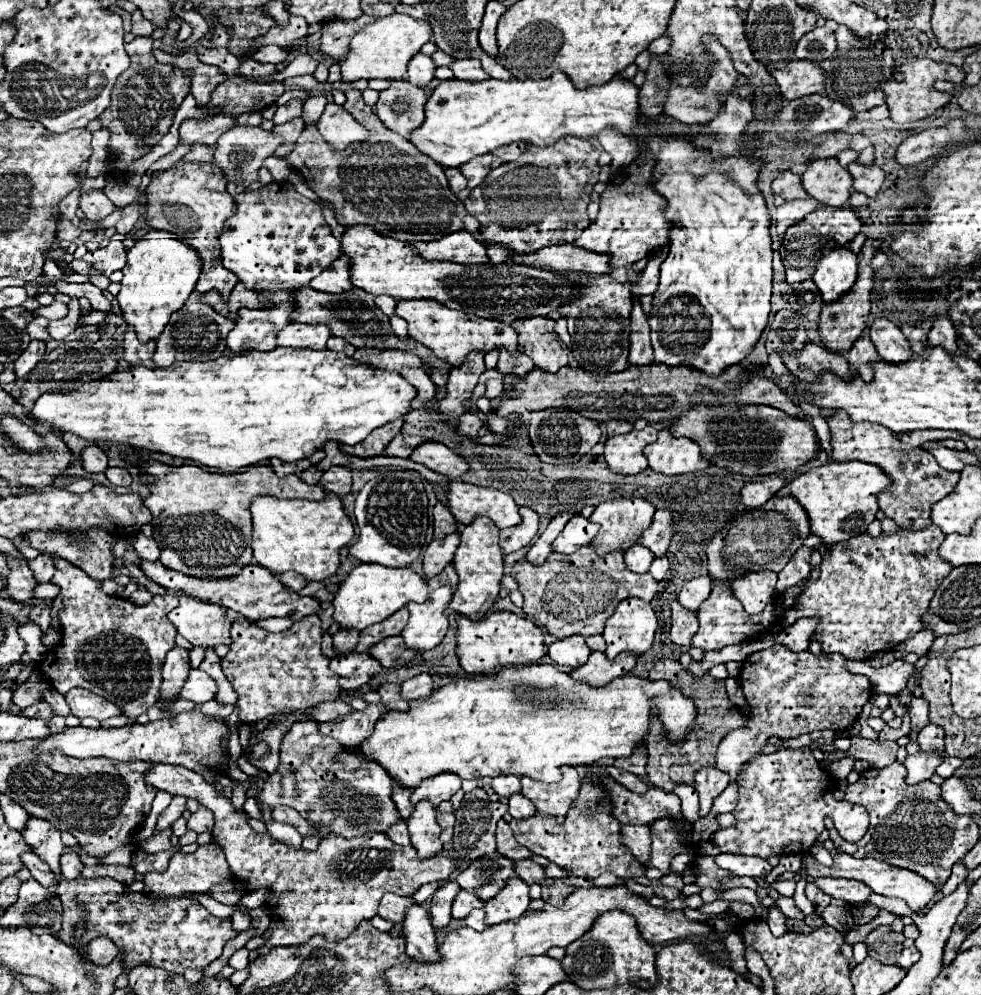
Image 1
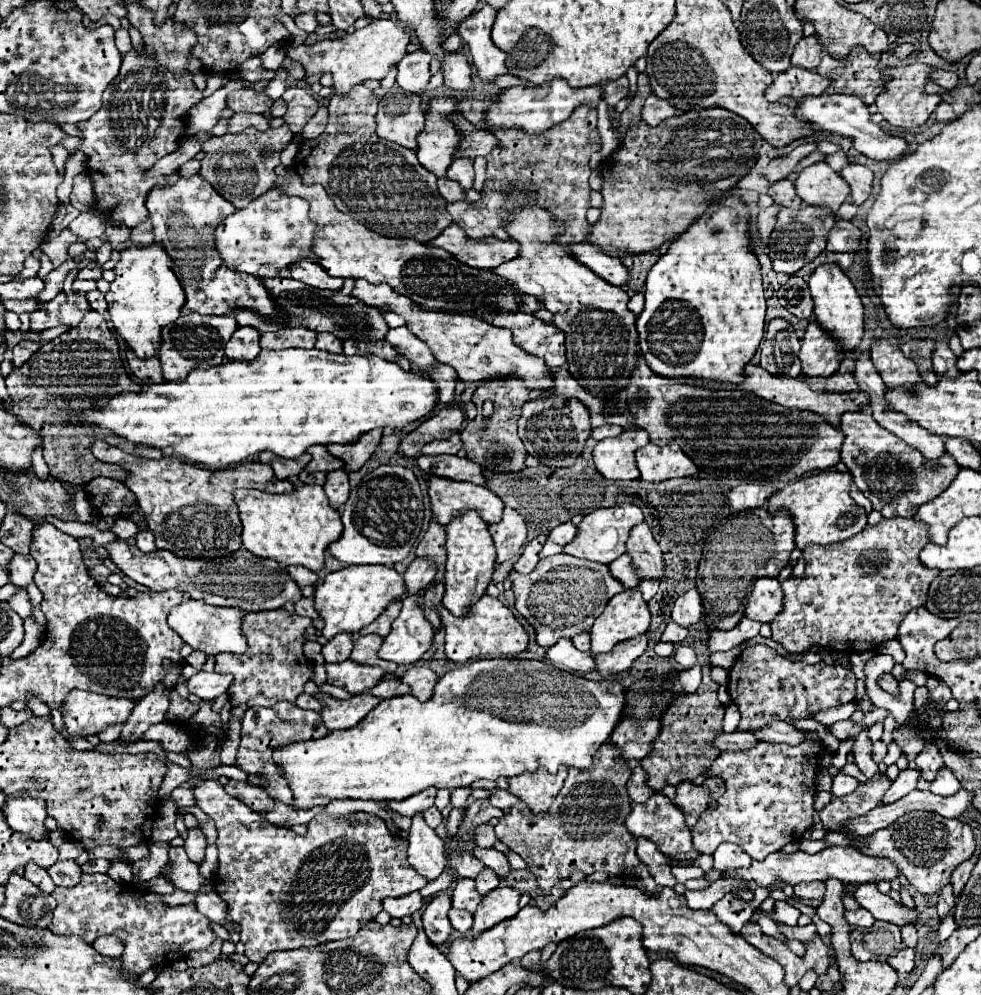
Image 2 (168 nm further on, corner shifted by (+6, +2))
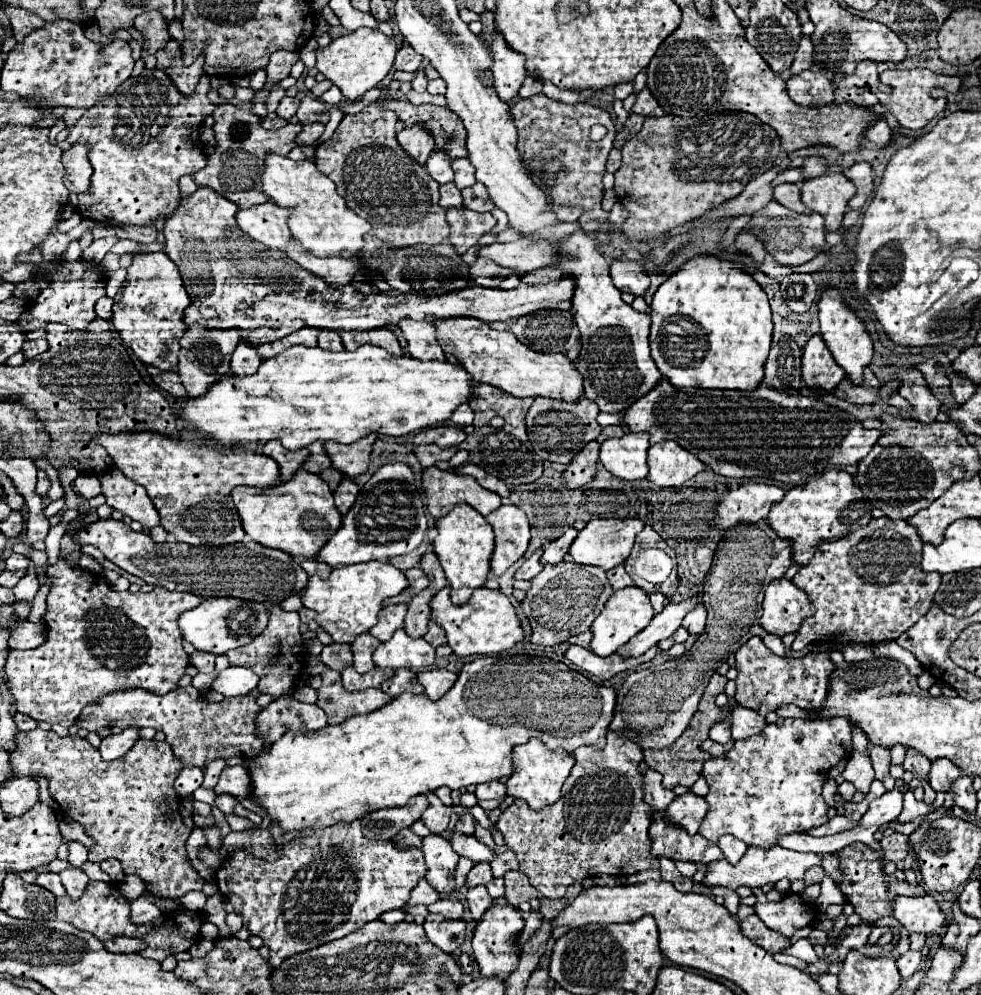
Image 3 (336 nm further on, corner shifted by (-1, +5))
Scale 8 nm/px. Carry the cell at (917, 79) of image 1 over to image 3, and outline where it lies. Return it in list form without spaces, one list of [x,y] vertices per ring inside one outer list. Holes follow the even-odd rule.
[[[911,69],[911,71],[885,71],[881,73],[881,83],[887,83],[891,85],[893,93],[891,93],[891,99],[887,103],[887,109],[893,113],[893,117],[899,121],[901,127],[907,127],[907,129],[921,129],[925,127],[933,117],[937,117],[947,101],[945,99],[933,99],[929,95],[929,91],[933,87],[943,87],[945,91],[949,93],[957,93],[959,87],[961,87],[961,79],[959,77],[951,77],[951,75],[937,75],[929,69]]]

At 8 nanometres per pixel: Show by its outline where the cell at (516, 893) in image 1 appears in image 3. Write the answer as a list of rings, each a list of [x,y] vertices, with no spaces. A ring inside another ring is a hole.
[[[499,899],[499,901],[493,901],[489,911],[485,911],[483,919],[477,923],[475,927],[475,933],[473,933],[473,955],[475,955],[475,961],[479,963],[479,969],[481,969],[481,975],[485,977],[491,977],[491,975],[497,975],[501,979],[507,979],[509,973],[517,967],[517,959],[519,959],[519,947],[513,943],[515,941],[515,935],[523,929],[523,915],[517,907],[513,907],[511,903]]]

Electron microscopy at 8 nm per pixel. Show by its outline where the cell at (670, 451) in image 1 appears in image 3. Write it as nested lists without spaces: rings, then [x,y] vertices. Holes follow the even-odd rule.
[[[675,441],[651,445],[647,451],[647,479],[657,487],[681,487],[687,479],[705,471],[705,465]]]

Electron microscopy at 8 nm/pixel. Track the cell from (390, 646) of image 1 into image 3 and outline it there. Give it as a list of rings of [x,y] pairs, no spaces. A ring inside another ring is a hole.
[[[365,633],[365,635],[361,635],[361,637],[357,637],[351,645],[351,649],[353,649],[353,657],[355,657],[355,669],[359,671],[359,673],[367,673],[367,671],[371,671],[373,667],[375,667],[375,663],[373,663],[373,651],[379,647],[379,639],[373,639],[373,635],[371,633]]]

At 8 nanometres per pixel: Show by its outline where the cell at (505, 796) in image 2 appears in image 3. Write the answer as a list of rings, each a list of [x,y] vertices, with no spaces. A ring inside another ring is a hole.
[[[489,781],[489,783],[477,785],[475,797],[477,799],[505,799],[507,791],[505,791],[505,785],[501,781]]]

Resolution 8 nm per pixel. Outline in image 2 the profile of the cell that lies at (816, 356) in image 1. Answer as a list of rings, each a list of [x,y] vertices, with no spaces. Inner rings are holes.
[[[844,358],[840,362],[840,370],[832,374],[830,378],[806,378],[806,382],[812,386],[812,390],[824,390],[824,392],[860,390],[854,380],[854,360],[852,358]]]

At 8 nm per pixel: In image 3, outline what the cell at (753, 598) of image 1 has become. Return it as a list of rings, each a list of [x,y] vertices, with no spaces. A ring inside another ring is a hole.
[[[777,579],[767,585],[763,599],[763,615],[759,623],[765,631],[775,635],[795,633],[801,621],[813,615],[807,595],[787,579]]]

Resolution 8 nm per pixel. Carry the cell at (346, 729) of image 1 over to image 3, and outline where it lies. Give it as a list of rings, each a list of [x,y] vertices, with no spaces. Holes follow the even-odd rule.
[[[327,669],[321,673],[323,685],[317,691],[317,705],[327,713],[329,725],[339,725],[349,717],[365,715],[375,709],[381,709],[391,701],[387,693],[381,689],[365,689],[357,693],[347,693],[341,685],[341,673]]]

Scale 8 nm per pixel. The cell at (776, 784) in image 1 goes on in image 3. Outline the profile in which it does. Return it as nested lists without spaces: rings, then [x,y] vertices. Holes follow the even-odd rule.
[[[845,717],[833,719],[781,719],[779,723],[771,723],[763,729],[761,735],[753,735],[743,741],[735,741],[733,749],[721,757],[711,757],[703,765],[703,777],[709,783],[709,795],[705,801],[709,803],[709,811],[701,821],[699,833],[717,843],[721,835],[733,835],[747,845],[769,849],[777,845],[781,835],[803,833],[811,827],[819,827],[825,823],[825,801],[821,797],[823,783],[827,779],[827,771],[843,757],[847,757],[847,749],[843,741],[849,741],[851,755],[851,723]]]

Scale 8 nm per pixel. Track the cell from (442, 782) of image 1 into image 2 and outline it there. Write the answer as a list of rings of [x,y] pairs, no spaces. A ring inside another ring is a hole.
[[[424,790],[422,794],[414,794],[414,798],[406,798],[406,802],[388,802],[388,810],[400,814],[400,816],[414,816],[414,814],[422,814],[426,808],[434,806],[434,796],[436,790]]]

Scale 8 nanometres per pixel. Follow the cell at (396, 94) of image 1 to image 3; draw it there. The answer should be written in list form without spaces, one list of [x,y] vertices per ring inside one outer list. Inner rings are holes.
[[[421,125],[403,127],[401,131],[397,131],[397,141],[419,163],[425,163],[427,157],[429,157],[429,153],[435,149],[433,137]]]

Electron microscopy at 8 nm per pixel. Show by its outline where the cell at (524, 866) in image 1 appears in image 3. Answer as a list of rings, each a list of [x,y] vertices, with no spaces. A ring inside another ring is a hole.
[[[453,833],[451,837],[451,845],[459,855],[465,855],[467,859],[479,863],[479,861],[493,861],[495,853],[481,841],[477,841],[475,837],[463,835],[463,833]]]

